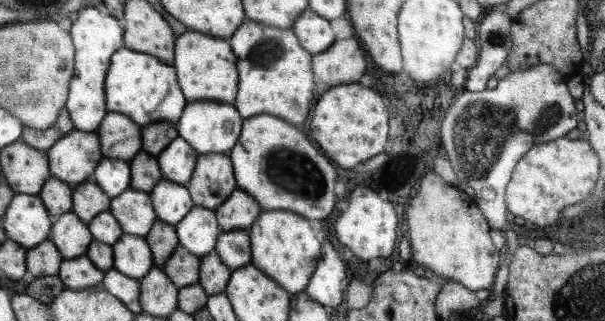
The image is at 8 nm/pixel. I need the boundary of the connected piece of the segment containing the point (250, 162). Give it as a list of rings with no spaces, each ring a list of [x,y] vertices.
[[[259,114],[242,119],[238,142],[227,155],[233,164],[237,188],[250,193],[265,211],[291,210],[307,218],[325,218],[335,206],[335,168],[299,130],[279,117]]]

